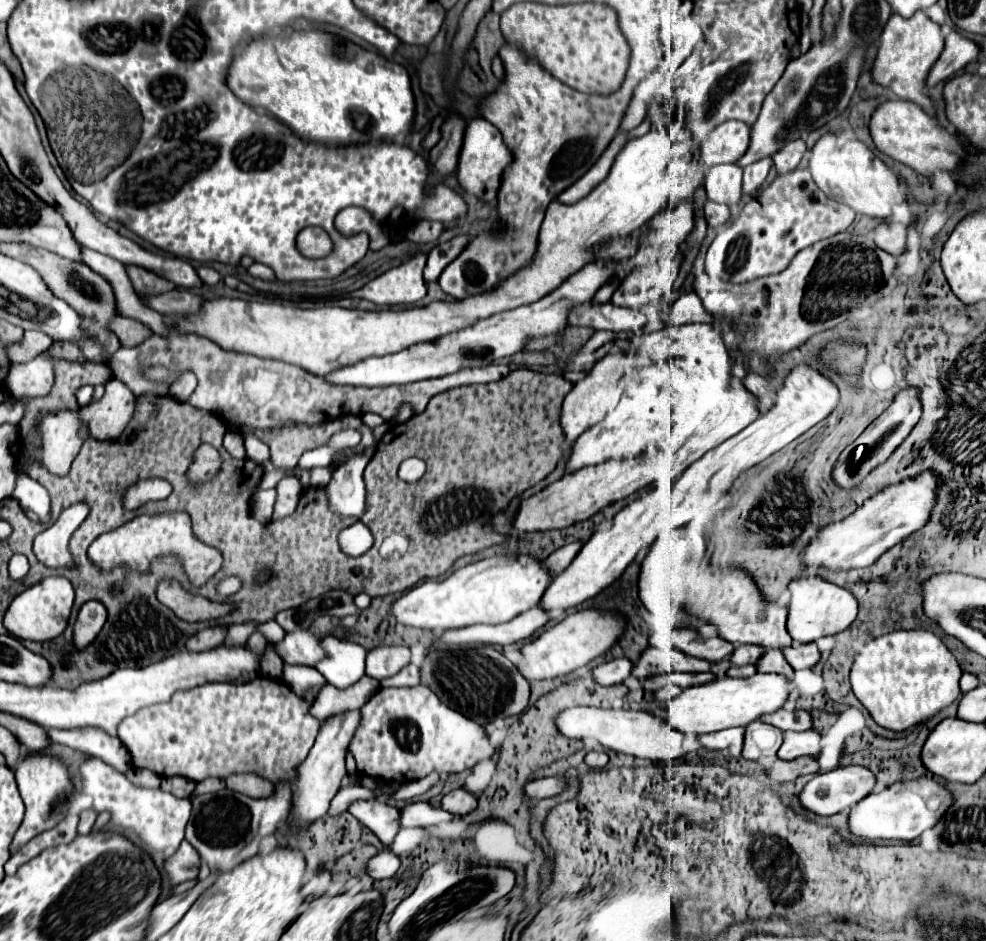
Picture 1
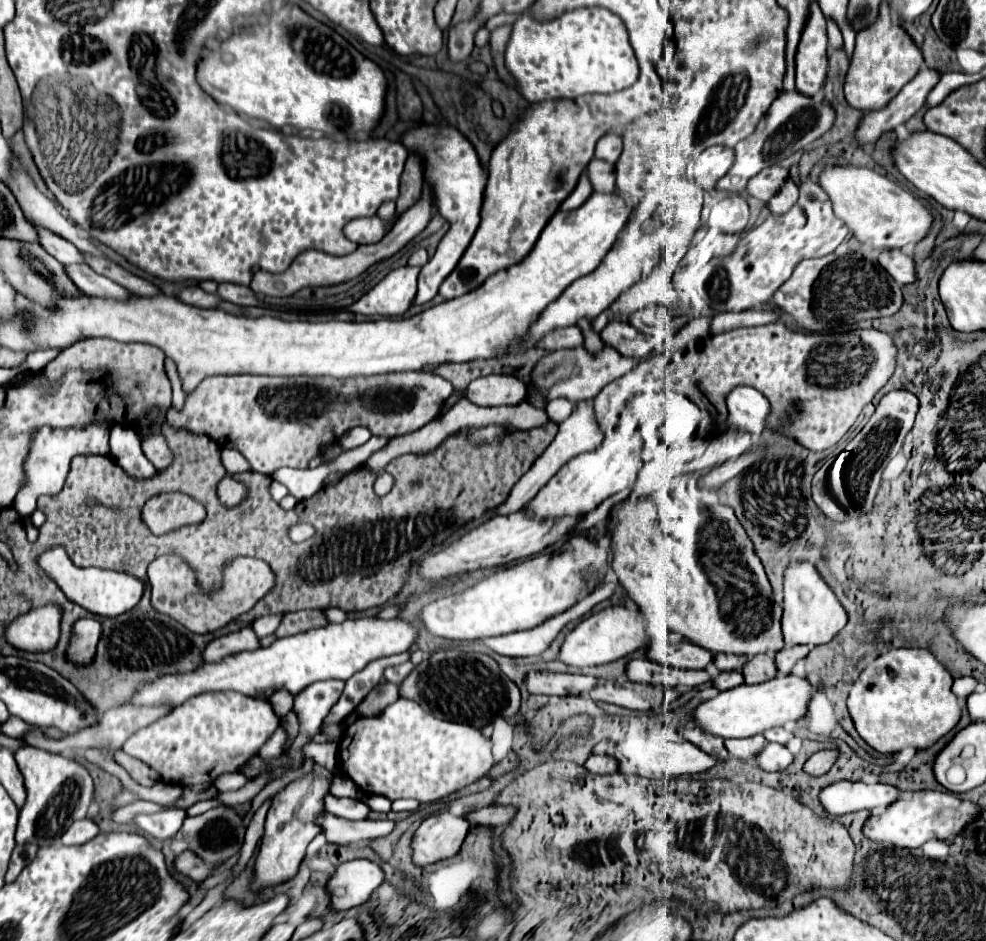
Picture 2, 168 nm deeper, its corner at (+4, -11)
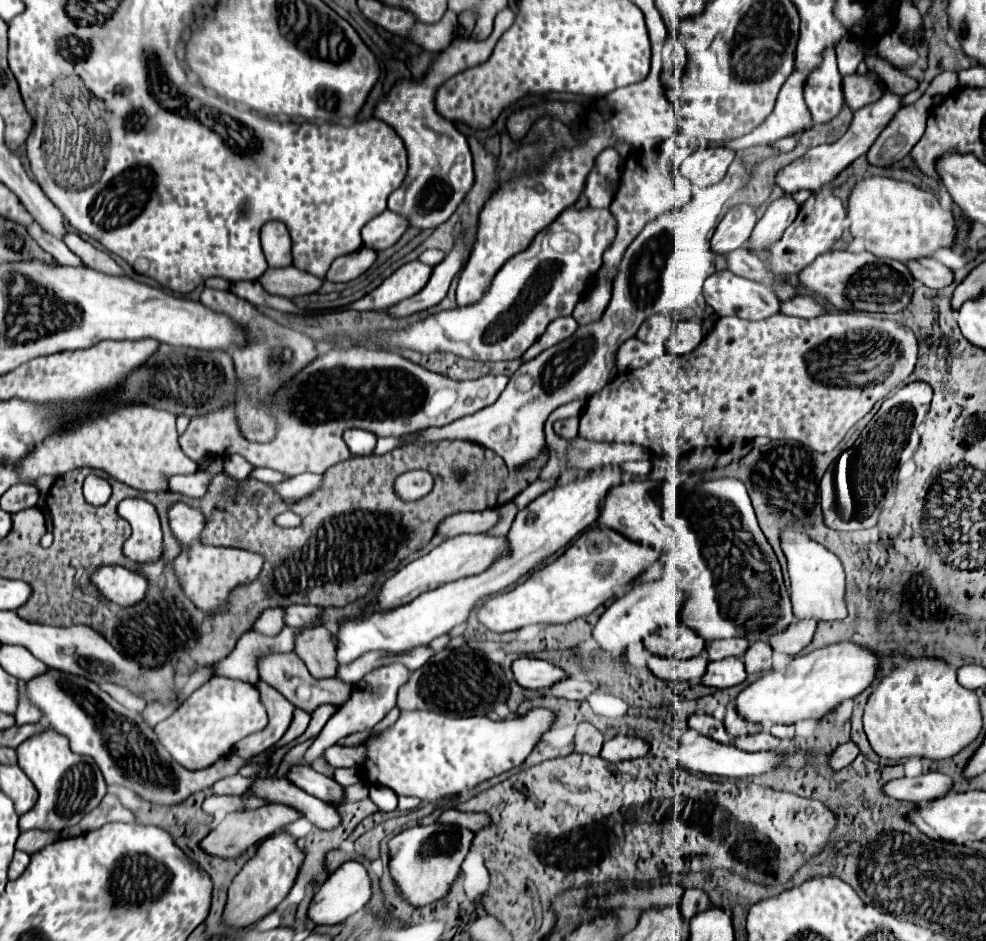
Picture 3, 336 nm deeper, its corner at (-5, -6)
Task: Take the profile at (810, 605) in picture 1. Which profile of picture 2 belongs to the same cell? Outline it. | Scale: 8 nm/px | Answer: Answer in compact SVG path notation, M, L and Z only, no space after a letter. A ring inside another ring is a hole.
M792 561L784 571L784 615L782 633L786 645L822 645L828 643L848 621L848 615L834 591L826 585L818 569L808 561Z

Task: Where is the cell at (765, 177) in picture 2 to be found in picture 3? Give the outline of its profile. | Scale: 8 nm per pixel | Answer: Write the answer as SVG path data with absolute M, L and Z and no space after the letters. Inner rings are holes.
M885 92L881 100L873 102L873 104L867 104L865 108L857 110L855 112L855 118L849 126L849 130L843 134L843 138L839 138L837 142L833 144L825 144L825 146L815 146L811 148L809 152L805 152L801 158L793 160L791 164L787 164L785 168L781 168L775 176L775 182L777 186L785 192L785 194L793 194L793 192L799 192L803 188L809 188L809 190L817 190L821 188L823 184L829 184L843 168L847 168L853 160L857 160L861 154L865 154L873 142L877 140L877 136L887 128L887 124L895 118L895 114L903 108L903 96L899 94L893 94L893 92Z

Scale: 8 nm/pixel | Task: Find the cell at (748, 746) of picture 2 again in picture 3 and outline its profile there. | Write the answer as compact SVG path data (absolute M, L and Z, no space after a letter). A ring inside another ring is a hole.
M729 704L727 716L725 716L725 730L729 732L731 738L739 738L739 736L749 736L749 734L759 734L759 732L763 732L763 726L761 724L749 724L749 722L741 720L735 714L733 704Z

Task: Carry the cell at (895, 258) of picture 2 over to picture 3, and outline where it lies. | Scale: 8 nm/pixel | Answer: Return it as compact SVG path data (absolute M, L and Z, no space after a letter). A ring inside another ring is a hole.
M933 258L909 260L909 262L905 262L905 266L909 268L909 272L915 280L919 280L921 284L925 284L929 288L943 288L943 286L951 284L951 280L953 280L951 270Z

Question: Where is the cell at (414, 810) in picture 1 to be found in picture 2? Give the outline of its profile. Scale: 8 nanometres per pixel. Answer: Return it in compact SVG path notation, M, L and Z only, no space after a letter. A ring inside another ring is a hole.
M324 811L320 817L320 831L324 833L328 843L348 845L354 841L370 841L376 837L384 837L394 829L392 821L344 821L340 817L332 817Z

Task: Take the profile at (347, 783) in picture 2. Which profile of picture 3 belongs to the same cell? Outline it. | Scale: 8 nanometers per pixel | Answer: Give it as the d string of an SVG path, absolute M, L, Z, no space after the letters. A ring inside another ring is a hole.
M337 768L333 778L341 784L341 786L351 786L351 784L357 784L359 782L359 770L357 768Z

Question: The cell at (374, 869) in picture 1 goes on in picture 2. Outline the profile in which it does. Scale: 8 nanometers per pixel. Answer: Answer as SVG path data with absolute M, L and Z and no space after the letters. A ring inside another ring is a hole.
M368 859L342 863L326 883L332 911L348 911L368 901L370 893L384 881L382 869Z

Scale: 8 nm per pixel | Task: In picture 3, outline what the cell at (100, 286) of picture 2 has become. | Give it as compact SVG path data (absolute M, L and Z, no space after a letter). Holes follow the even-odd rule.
M33 222L29 228L29 234L37 240L37 244L41 244L41 248L45 248L45 252L51 252L51 256L63 264L63 266L73 266L73 268L79 268L79 266L85 266L83 260L79 256L75 256L67 246L65 242L61 240L53 240L53 236L49 236L47 232L41 232L41 226L37 222Z

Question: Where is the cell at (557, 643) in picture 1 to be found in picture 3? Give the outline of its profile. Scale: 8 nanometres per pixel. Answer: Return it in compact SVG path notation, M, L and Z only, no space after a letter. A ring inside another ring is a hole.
M647 582L633 586L625 596L617 598L599 618L593 628L593 640L605 652L607 648L627 648L633 642L641 642L645 636L653 634L657 628L665 626L665 612L661 608L677 608L677 624L681 620L681 604L685 594L679 590L665 590L663 582Z

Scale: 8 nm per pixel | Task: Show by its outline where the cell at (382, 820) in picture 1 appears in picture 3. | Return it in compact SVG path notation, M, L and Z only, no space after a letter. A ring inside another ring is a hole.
M293 766L287 774L287 778L297 784L301 790L307 794L323 800L323 802L333 802L339 804L345 800L345 788L337 784L333 778L315 772L309 766Z

